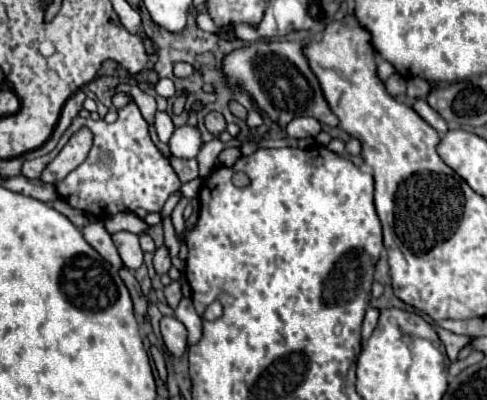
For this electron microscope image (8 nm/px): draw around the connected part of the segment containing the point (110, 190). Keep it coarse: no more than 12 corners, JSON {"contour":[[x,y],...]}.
{"contour":[[135,102],[113,124],[75,118],[57,148],[27,160],[39,178],[81,128],[93,148],[59,184],[101,220],[161,212],[181,188]]}

